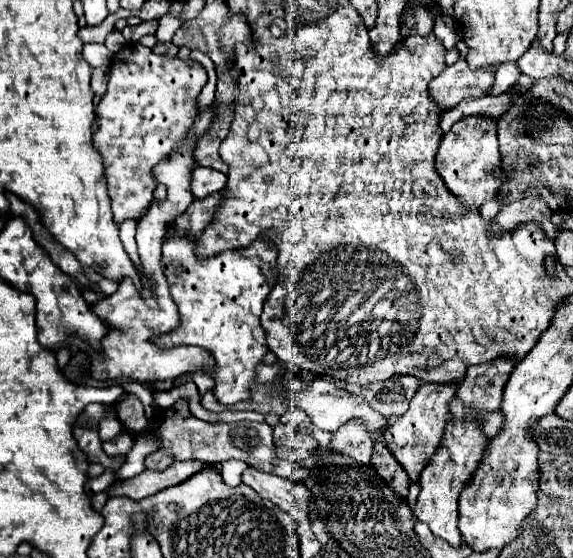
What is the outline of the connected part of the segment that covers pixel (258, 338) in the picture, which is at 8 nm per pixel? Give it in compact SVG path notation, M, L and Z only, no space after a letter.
M169 229L169 235L165 237L161 263L163 263L163 273L169 281L173 301L181 313L181 325L177 327L177 331L171 331L171 333L165 333L163 337L157 337L163 341L159 345L199 345L199 347L207 349L217 361L217 369L213 375L213 379L217 383L217 387L213 389L215 397L221 403L237 401L237 399L239 401L249 399L249 387L255 379L255 367L263 361L263 355L269 351L269 347L265 343L263 327L259 323L265 297L273 289L273 285L267 283L267 275L273 271L273 263L265 261L265 255L269 255L273 249L269 245L269 237L265 235L265 239L257 239L257 243L253 243L247 249L225 251L225 255L217 255L213 259L199 261L193 255L193 243L195 241L189 237L171 237L171 233L173 233L173 229Z

